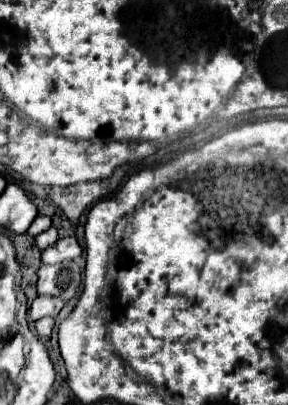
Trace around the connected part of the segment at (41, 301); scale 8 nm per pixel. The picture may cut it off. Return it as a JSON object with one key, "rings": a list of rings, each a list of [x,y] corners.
{"rings":[[[36,296],[36,300],[30,304],[30,318],[32,320],[40,320],[42,316],[56,318],[62,306],[64,306],[64,300],[58,296]]]}

